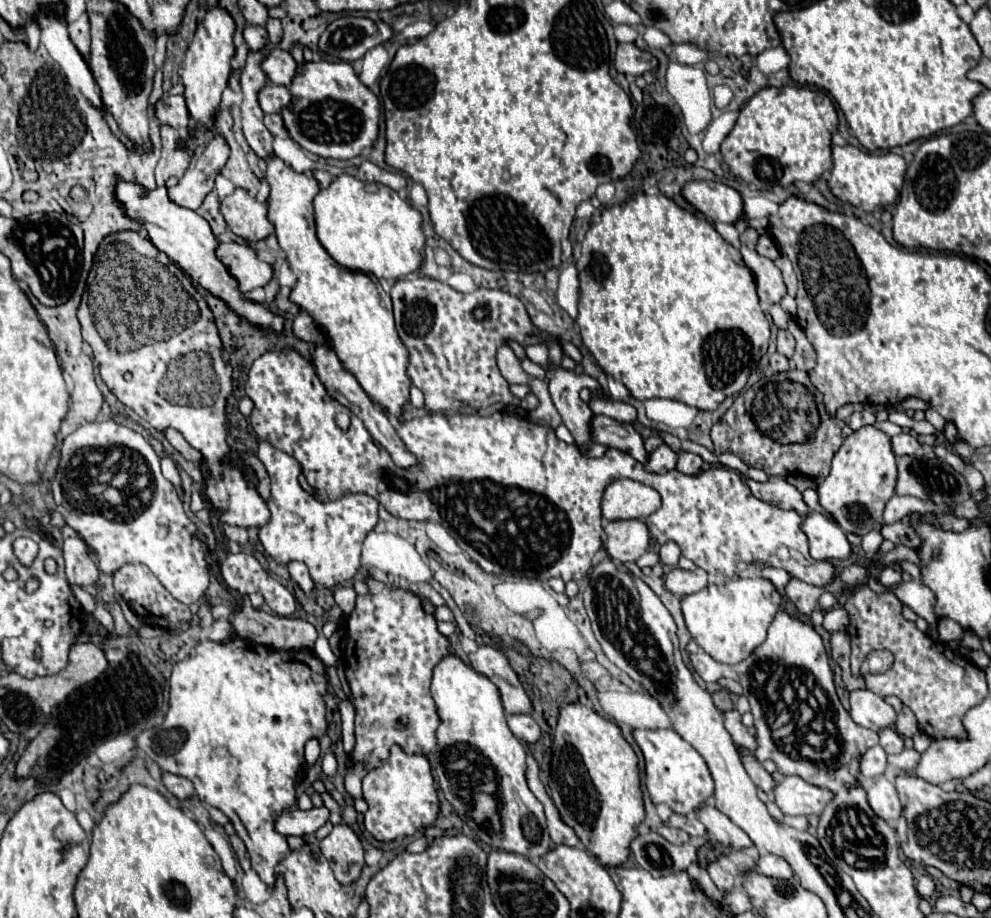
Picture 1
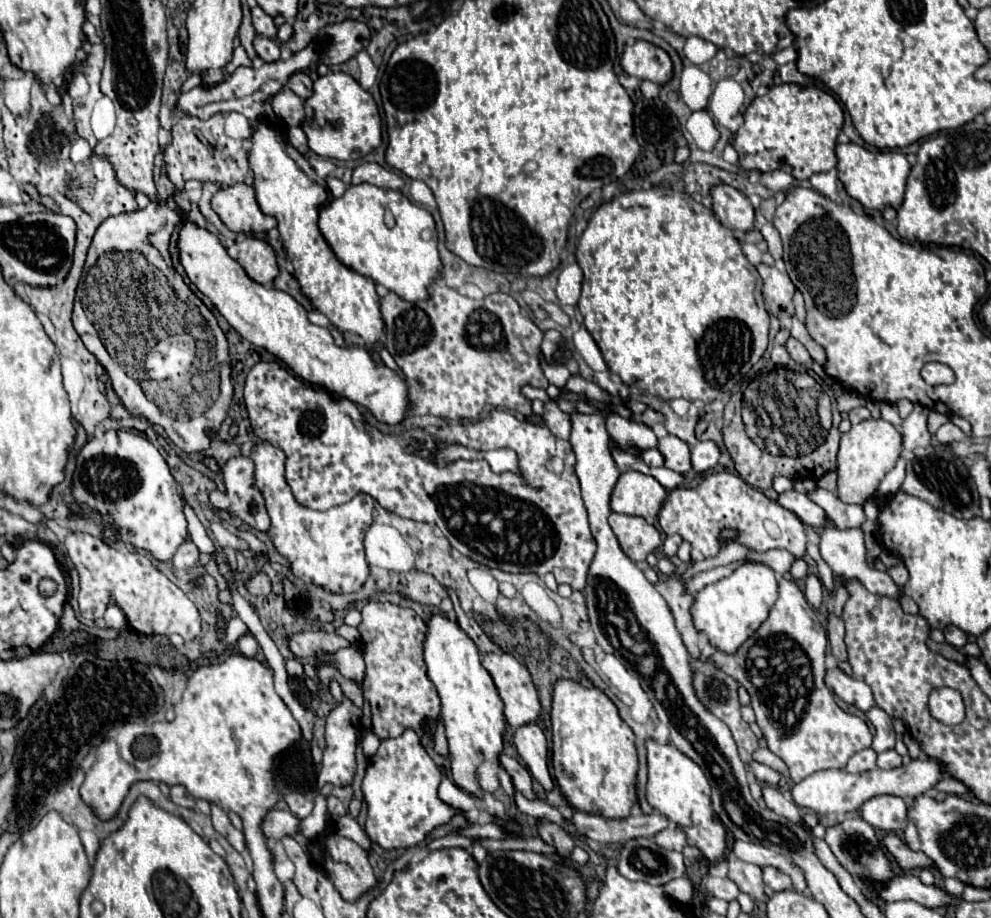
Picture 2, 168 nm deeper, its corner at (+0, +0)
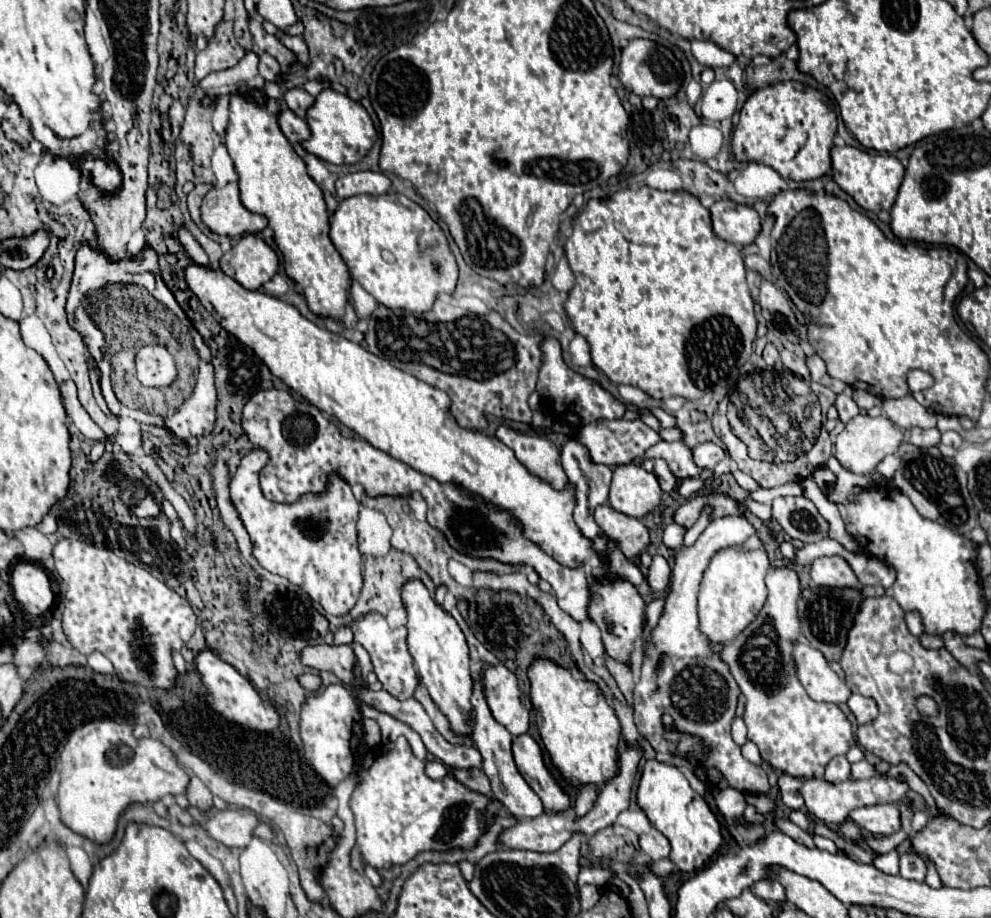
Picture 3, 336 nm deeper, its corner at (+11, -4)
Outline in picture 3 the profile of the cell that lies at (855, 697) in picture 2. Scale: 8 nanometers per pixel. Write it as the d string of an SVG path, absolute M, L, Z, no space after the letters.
M795 643L793 659L797 665L797 675L803 687L807 689L813 701L823 703L845 703L851 695L851 689L845 681L837 677L837 673L829 667L825 657L807 643Z

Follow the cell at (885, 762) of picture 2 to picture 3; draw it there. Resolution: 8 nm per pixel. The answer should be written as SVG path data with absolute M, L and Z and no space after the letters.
M865 759L851 765L851 777L853 777L853 779L869 779L869 777L873 777L873 775L877 775L875 767L873 767L869 761L865 761Z

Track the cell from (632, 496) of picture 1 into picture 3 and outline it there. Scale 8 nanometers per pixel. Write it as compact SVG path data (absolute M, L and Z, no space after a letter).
M627 463L621 465L613 471L613 481L611 481L611 491L609 491L609 501L607 505L613 507L615 511L629 515L629 517L643 517L647 515L651 509L655 509L661 501L661 487L657 483L657 477L653 473L647 473L641 465L635 463Z

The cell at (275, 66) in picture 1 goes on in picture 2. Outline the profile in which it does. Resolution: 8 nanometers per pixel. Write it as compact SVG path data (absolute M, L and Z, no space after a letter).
M296 73L290 77L288 87L296 93L302 95L302 99L308 99L306 95L312 95L312 79L306 73Z

